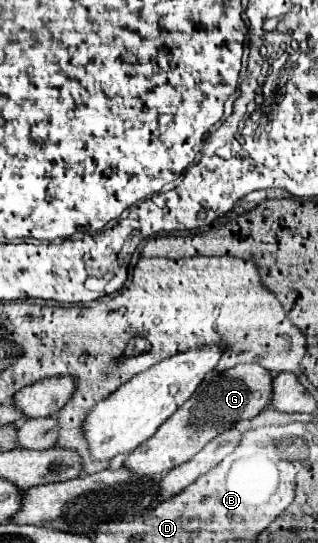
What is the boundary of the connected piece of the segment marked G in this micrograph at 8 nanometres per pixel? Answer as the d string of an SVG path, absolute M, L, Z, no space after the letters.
M240 364L226 372L212 372L198 386L198 392L194 392L194 396L190 396L190 400L186 400L186 404L182 404L182 408L178 408L178 412L174 412L174 416L170 416L170 420L166 420L150 440L146 440L146 444L140 444L128 454L124 468L136 476L158 478L188 462L212 438L234 428L240 420L254 418L262 408L266 408L270 402L270 384L272 376L258 364Z

